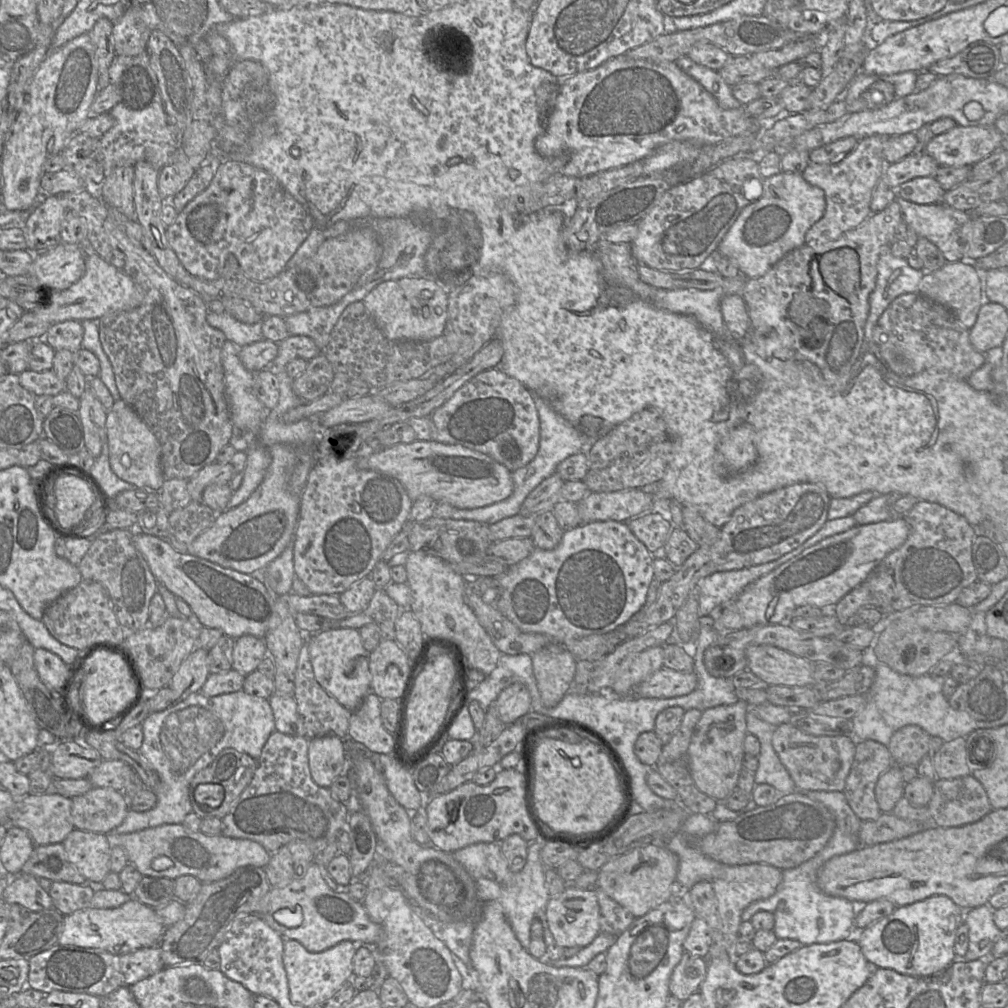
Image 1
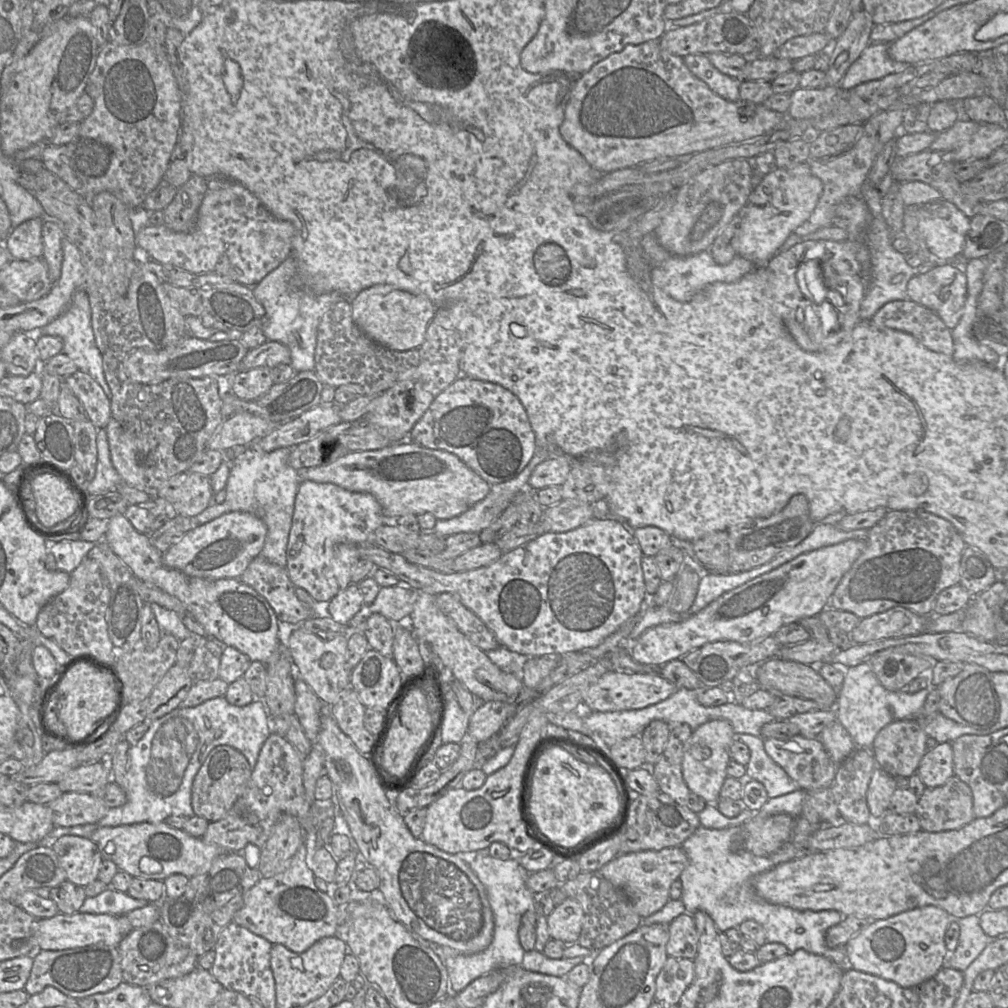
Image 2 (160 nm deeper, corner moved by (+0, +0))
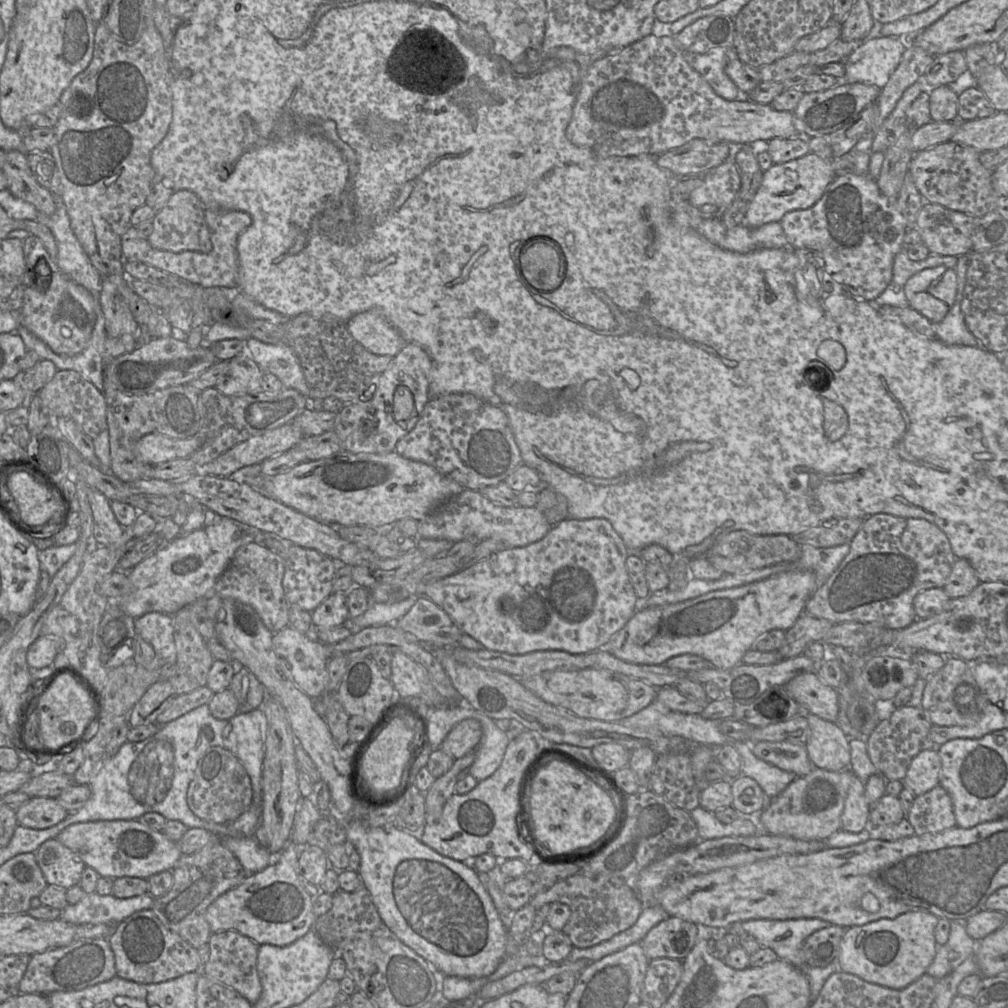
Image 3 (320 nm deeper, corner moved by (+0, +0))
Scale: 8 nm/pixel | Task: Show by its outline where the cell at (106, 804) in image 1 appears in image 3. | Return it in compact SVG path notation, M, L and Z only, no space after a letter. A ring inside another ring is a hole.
M30 798L16 810L18 825L32 829L47 829L63 821L69 812L56 798Z

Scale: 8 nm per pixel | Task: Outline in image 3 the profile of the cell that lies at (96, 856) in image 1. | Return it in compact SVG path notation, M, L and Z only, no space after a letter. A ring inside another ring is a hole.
M56 838L45 841L35 857L47 884L63 889L78 885L86 867L78 854Z

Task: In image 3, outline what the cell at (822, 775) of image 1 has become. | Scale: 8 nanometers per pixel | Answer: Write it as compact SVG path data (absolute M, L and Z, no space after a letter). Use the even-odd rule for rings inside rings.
M763 741L751 744L751 748L758 758L782 770L795 773L797 777L809 774L814 768L805 744Z

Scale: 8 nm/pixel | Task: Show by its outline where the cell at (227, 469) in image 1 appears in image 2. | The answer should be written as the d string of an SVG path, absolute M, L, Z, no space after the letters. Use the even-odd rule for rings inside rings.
M185 471L160 484L153 494L169 501L178 515L193 517L214 504L209 476Z

